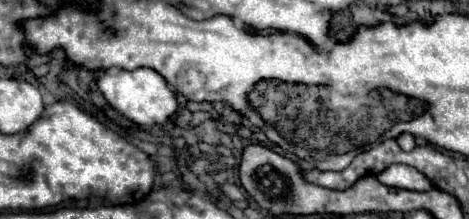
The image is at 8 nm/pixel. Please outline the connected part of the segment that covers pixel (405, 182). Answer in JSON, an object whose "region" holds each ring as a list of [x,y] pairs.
{"region":[[[392,164],[386,170],[378,172],[376,178],[382,184],[386,184],[386,186],[404,188],[404,190],[424,192],[424,190],[430,190],[432,188],[430,180],[426,180],[426,176],[422,176],[422,172],[418,172],[416,168],[412,168],[408,164]]]}

